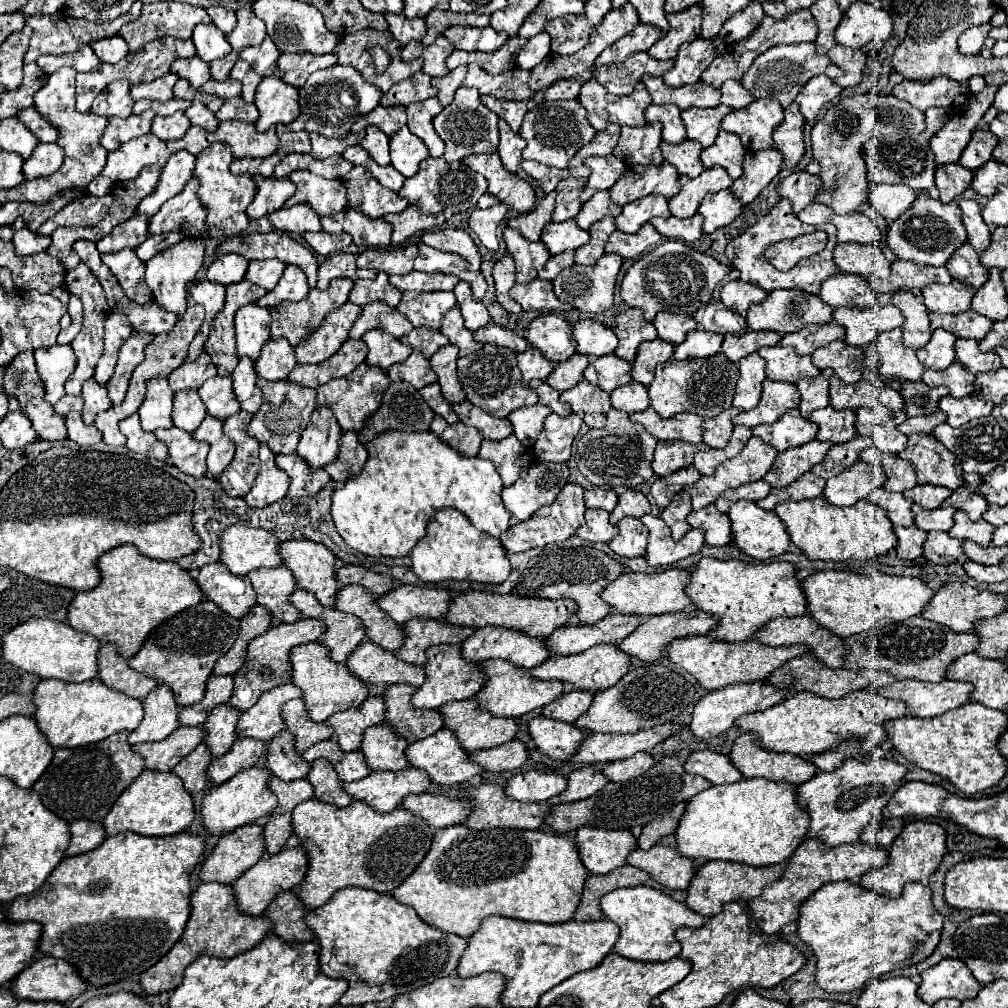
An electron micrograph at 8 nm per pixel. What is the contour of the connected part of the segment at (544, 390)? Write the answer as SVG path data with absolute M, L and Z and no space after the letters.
M531 380L529 386L537 392L537 396L539 396L539 404L551 408L557 416L567 416L567 414L571 414L569 404L563 404L563 402L559 400L559 392L553 390L553 388L549 388L543 380Z

